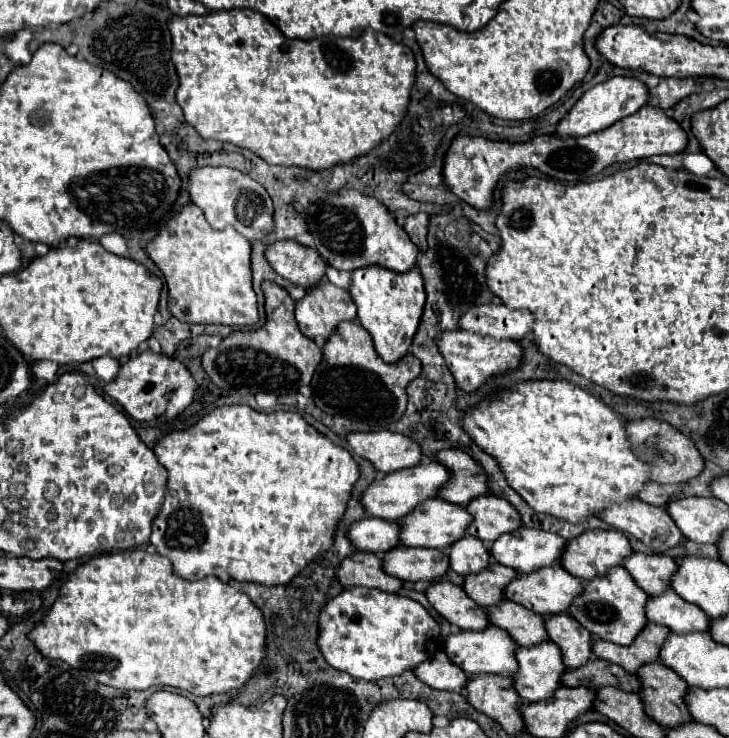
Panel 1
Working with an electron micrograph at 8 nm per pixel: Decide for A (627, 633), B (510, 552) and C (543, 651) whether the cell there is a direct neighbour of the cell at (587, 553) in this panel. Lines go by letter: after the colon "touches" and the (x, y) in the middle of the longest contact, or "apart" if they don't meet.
A: touches (605, 575)
B: touches (563, 551)
C: apart

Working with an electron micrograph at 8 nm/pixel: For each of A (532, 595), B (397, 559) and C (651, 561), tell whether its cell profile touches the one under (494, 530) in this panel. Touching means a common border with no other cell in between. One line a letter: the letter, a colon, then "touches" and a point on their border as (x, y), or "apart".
A: apart
B: apart
C: apart

